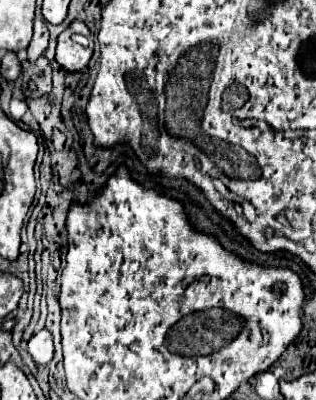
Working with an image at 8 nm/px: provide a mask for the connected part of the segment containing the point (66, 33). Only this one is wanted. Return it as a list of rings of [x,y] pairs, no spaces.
[[[71,22],[57,38],[57,56],[55,60],[69,72],[77,72],[85,68],[91,60],[93,50],[85,48],[71,40],[73,34],[89,34],[89,28],[83,22]]]

